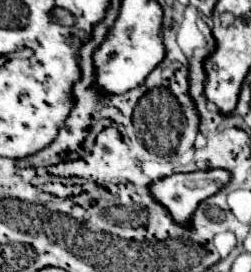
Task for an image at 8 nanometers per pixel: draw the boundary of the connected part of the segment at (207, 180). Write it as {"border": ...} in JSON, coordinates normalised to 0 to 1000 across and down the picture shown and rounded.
{"border":[[[753,632],[753,640],[681,640],[594,676],[594,713],[610,735],[673,779],[697,824],[761,838],[761,794],[785,750],[833,728],[865,691],[888,691],[912,669],[912,632]]]}

